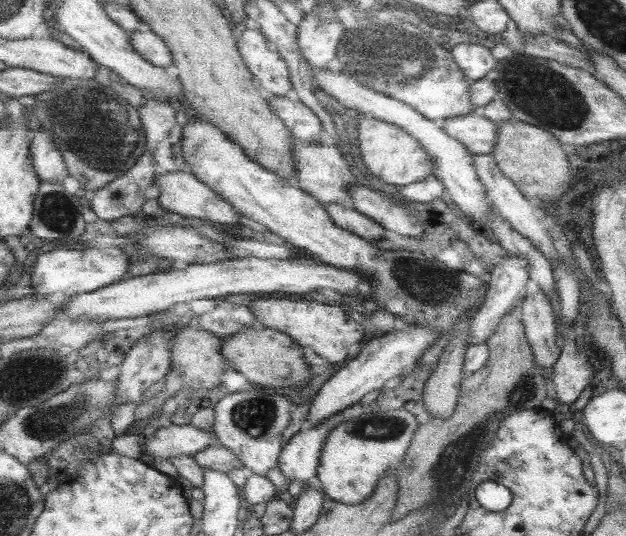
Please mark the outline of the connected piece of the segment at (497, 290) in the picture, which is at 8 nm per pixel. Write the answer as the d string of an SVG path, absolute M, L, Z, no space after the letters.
M504 253L504 259L500 263L494 265L494 269L488 273L488 279L486 279L486 293L484 293L484 299L482 303L478 305L472 321L470 321L470 339L468 343L470 345L476 345L476 343L482 343L490 337L490 333L494 331L494 327L498 325L498 321L514 311L514 307L518 307L522 303L522 299L526 297L526 281L528 279L528 261L524 257L516 257L516 255L510 255L510 253Z

